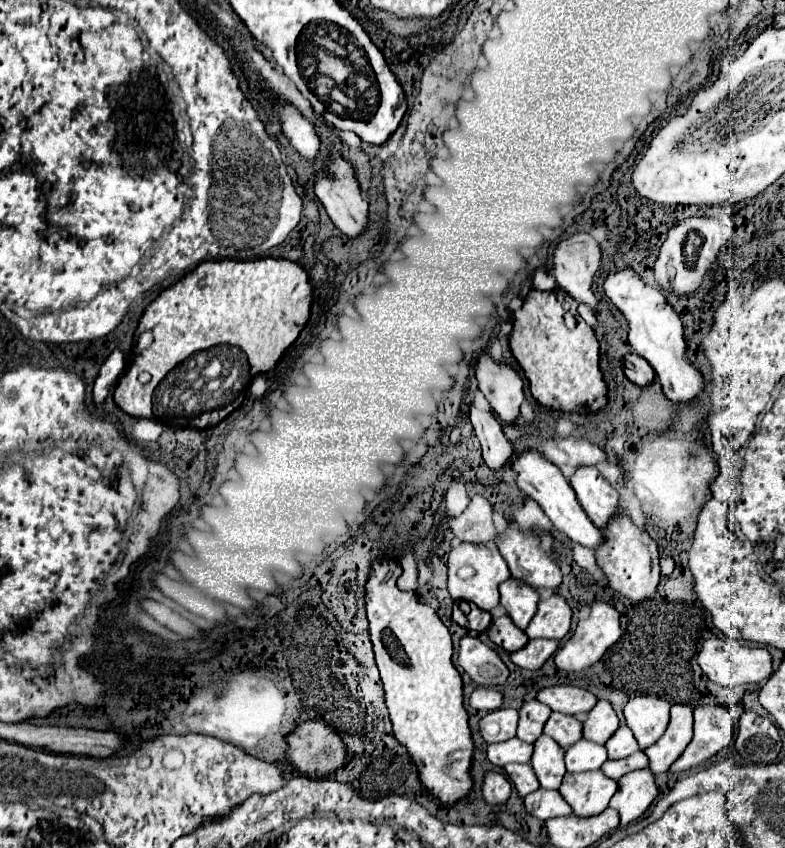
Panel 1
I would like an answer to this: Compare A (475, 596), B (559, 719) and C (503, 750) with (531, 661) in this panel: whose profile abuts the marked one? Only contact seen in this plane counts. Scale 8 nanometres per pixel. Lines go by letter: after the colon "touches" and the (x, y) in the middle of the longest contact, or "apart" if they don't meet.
A: apart
B: apart
C: apart

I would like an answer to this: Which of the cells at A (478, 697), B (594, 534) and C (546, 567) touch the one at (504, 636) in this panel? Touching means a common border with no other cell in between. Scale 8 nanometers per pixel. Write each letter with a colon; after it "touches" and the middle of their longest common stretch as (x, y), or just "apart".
A: apart
B: apart
C: apart

